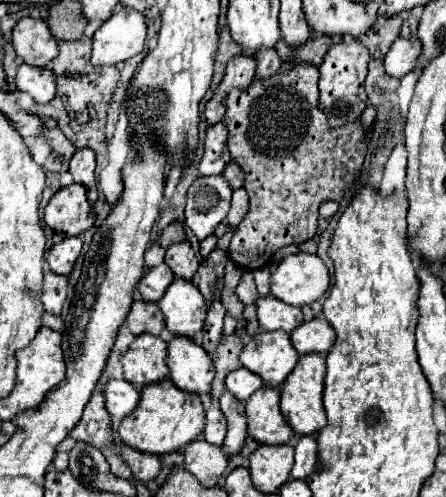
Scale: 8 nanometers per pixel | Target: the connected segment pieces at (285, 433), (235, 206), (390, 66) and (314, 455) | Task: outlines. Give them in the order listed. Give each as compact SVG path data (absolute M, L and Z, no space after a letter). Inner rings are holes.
M264 386L250 400L246 400L248 436L258 444L288 444L294 436L290 424L286 424L280 412L280 392Z
M238 188L232 196L232 210L230 210L226 222L232 228L236 228L240 224L240 218L244 218L246 214L248 214L248 194L246 194L244 188Z
M398 38L390 46L386 58L384 58L384 68L390 76L402 78L408 72L414 70L416 58L420 54L420 40L418 38Z
M300 436L296 444L296 460L292 468L292 478L304 480L318 468L318 444L316 436Z

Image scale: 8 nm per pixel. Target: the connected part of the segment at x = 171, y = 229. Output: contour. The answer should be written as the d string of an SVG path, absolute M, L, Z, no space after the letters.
M172 222L172 224L168 224L168 226L164 228L164 232L162 232L162 236L160 236L160 246L162 246L162 248L168 248L168 246L172 246L174 242L182 242L182 240L186 240L184 226L182 226L180 222Z

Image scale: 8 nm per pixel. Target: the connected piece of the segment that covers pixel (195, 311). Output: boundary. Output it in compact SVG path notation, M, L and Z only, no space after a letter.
M176 278L158 306L164 314L166 328L176 336L194 338L194 334L204 326L206 302L192 280Z

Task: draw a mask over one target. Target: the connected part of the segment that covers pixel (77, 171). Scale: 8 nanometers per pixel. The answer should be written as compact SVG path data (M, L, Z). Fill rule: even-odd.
M90 148L74 152L74 156L70 160L70 174L74 176L74 182L78 182L86 188L86 196L88 196L90 204L94 204L98 200L94 168L96 168L96 158Z

